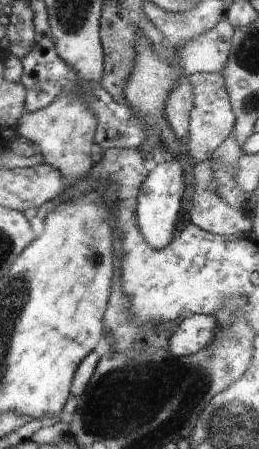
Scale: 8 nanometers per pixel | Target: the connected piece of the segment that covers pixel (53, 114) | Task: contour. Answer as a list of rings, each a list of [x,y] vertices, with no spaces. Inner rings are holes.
[[[63,93],[62,98],[52,101],[46,108],[33,113],[25,112],[17,132],[28,142],[35,144],[35,148],[43,154],[43,162],[56,168],[66,180],[66,185],[73,186],[76,180],[80,180],[93,168],[92,140],[95,140],[96,121],[94,112],[90,110],[82,94]]]

